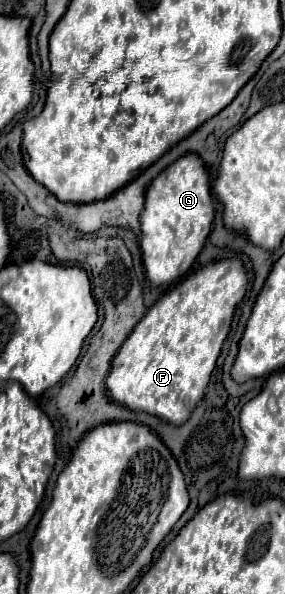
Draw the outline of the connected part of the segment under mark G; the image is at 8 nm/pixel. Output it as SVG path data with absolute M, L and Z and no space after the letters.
M184 155L168 165L148 187L142 223L142 261L152 285L170 285L184 277L198 257L214 221L214 197L210 175L198 155Z

